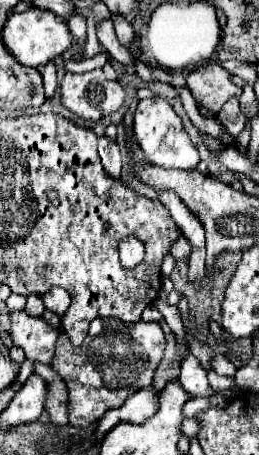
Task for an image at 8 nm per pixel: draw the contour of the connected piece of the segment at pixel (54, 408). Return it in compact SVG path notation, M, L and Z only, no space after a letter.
M35 363L35 373L39 373L45 381L49 381L49 393L47 393L47 413L51 415L51 421L55 425L67 425L69 415L67 415L67 399L69 391L59 373L51 365Z

